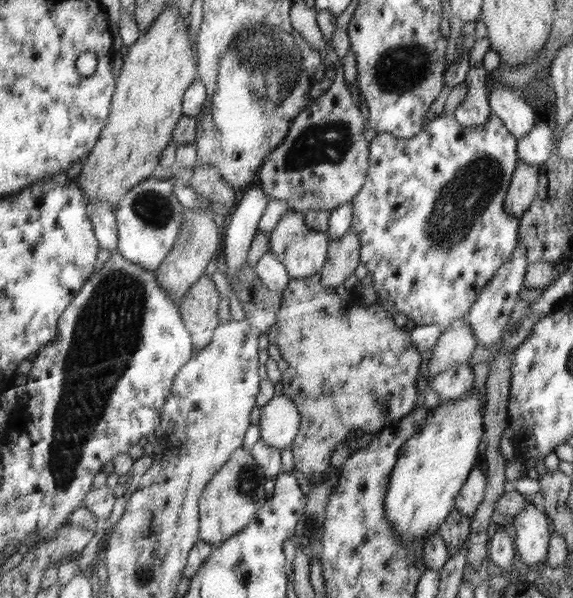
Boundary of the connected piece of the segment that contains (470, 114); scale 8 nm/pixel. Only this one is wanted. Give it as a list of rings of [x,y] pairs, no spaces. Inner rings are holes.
[[[482,62],[470,67],[464,82],[468,85],[468,95],[453,111],[460,126],[477,128],[489,121],[492,107],[489,105],[488,77]]]

